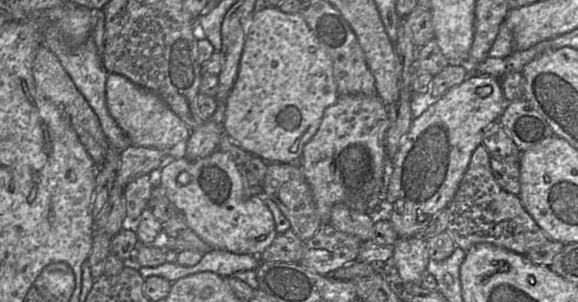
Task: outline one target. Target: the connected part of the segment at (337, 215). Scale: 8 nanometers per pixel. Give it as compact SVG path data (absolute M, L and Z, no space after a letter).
M337 203L331 209L330 224L338 231L357 236L361 242L372 241L374 227L370 213Z

